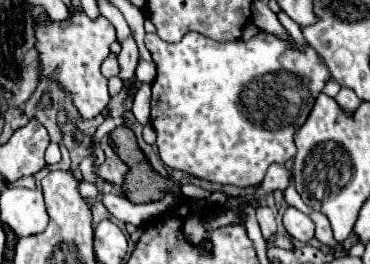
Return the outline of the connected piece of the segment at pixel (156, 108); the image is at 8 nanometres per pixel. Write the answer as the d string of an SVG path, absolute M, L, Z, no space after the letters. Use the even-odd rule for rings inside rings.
M199 32L185 34L179 44L163 42L157 34L145 34L145 46L157 66L157 76L151 86L151 124L157 132L157 148L161 160L169 168L183 170L185 174L217 184L233 184L241 188L255 186L263 180L267 168L273 162L293 160L295 128L307 120L317 94L331 78L327 66L321 62L313 48L307 46L307 50L301 52L291 46L289 40L279 40L267 32L257 34L249 42L237 40L223 44ZM243 148L267 150L251 150L243 156Z

